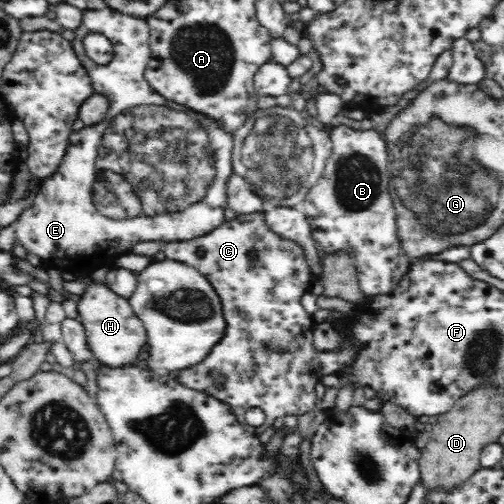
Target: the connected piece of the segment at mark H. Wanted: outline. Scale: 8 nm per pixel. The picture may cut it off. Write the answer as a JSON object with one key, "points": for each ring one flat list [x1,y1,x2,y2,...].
{"points":[[88,282,77,302,77,309,85,327,87,346,93,357,113,368,131,366,138,362,140,352,149,344,143,321,134,313,129,300,114,294,106,284]]}

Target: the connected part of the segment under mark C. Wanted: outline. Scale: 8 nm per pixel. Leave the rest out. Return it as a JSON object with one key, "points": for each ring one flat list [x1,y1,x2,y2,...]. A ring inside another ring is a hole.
{"points":[[254,212,225,220,218,230,212,230,204,238,198,238,194,242,176,242,170,246,162,246,160,250,168,258,194,267,209,278,220,295,224,315,229,324,225,338,214,346,211,354,202,362,179,370,176,380,187,388,201,391,225,402,232,409,238,422,253,435,262,434,266,428,273,426,274,420,278,417,298,416,315,410,315,386,322,383,324,376,336,374,344,366,348,366,353,351,352,347,347,345,340,354,330,351,318,352,313,344,312,332,315,324,312,323,312,316,300,304,300,298,310,291,314,277,302,247,294,241,280,238,264,222,263,213],[250,250,256,252,255,257,250,257],[210,370,226,374,228,380,224,390,214,388,214,384,206,376],[252,407,259,407,265,414,265,421,261,426,246,423,245,413]]}

